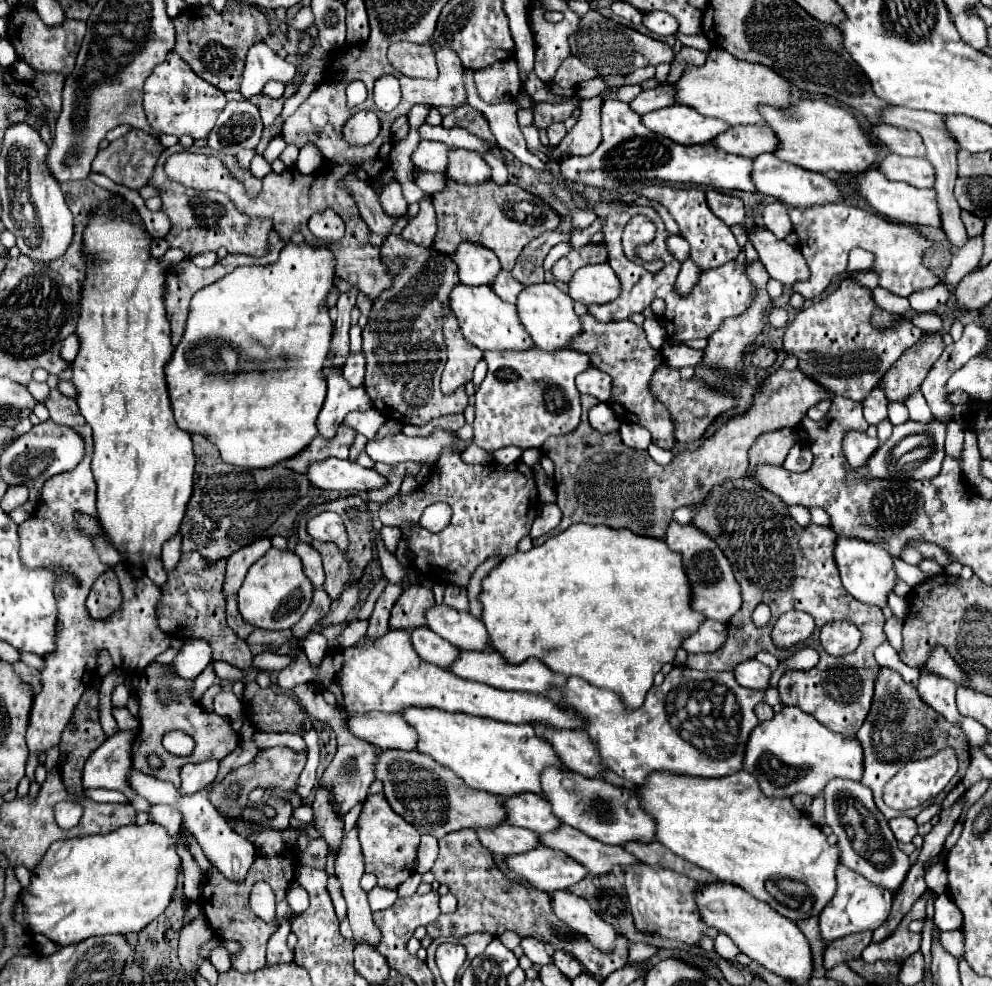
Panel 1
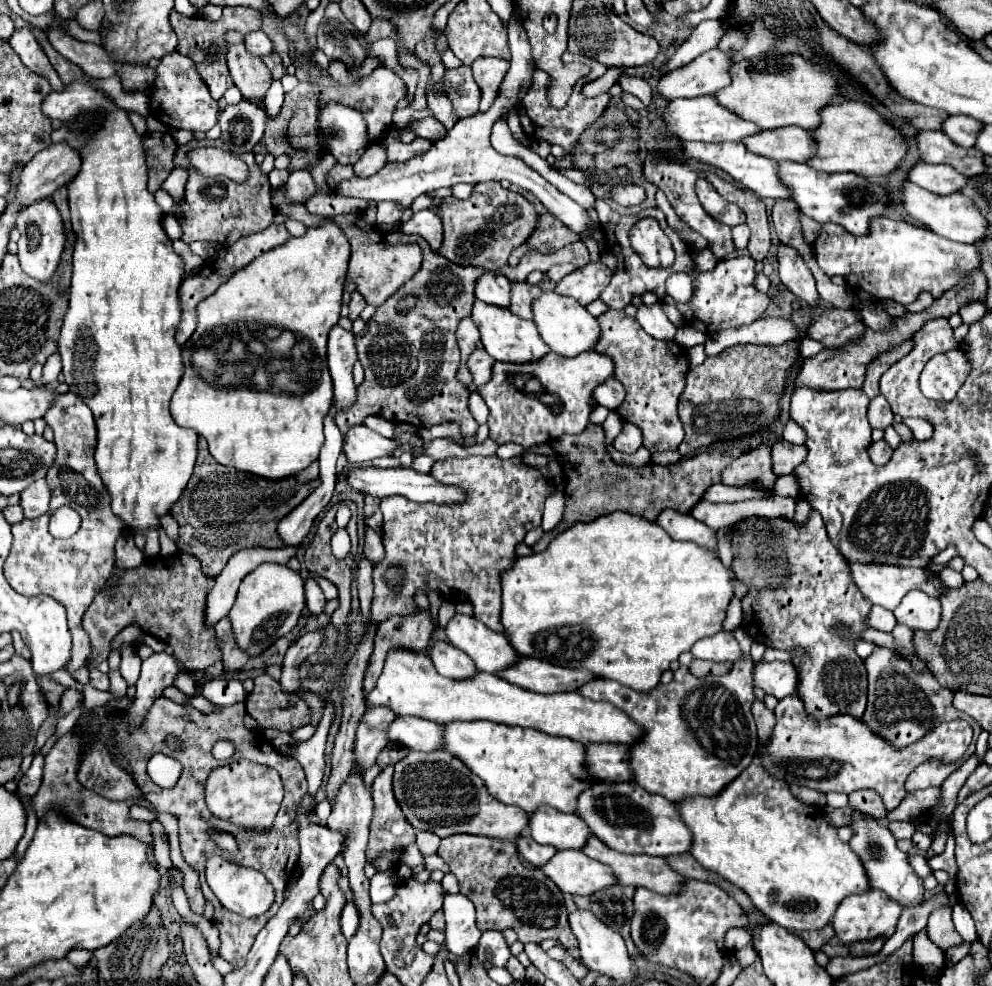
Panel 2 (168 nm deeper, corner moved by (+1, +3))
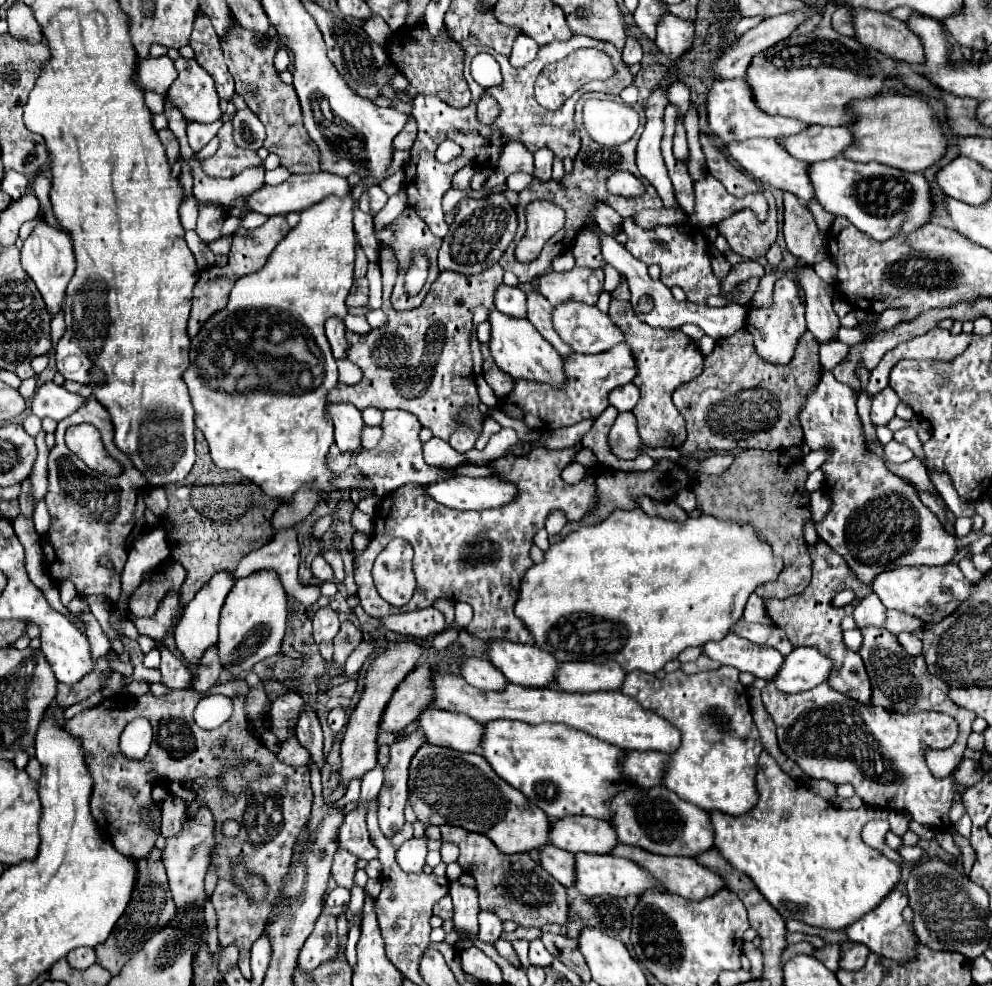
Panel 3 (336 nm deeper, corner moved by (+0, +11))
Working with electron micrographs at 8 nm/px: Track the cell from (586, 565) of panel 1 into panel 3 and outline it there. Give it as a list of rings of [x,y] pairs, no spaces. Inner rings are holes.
[[[630,509],[630,511],[614,511],[606,521],[594,527],[580,527],[578,531],[570,533],[560,543],[552,545],[544,553],[544,561],[530,567],[520,583],[520,597],[516,601],[516,617],[524,621],[528,631],[534,635],[534,641],[540,649],[550,651],[560,663],[564,661],[594,661],[594,663],[606,663],[616,661],[620,667],[630,671],[644,671],[644,673],[656,673],[660,671],[668,661],[676,659],[680,651],[686,647],[702,647],[708,641],[722,641],[730,633],[730,627],[742,617],[744,605],[748,597],[756,591],[756,585],[764,585],[778,579],[778,573],[784,569],[782,559],[776,557],[770,549],[770,543],[758,535],[754,525],[742,523],[742,521],[726,521],[712,515],[700,515],[700,517],[688,517],[686,521],[670,521],[660,517],[648,517],[642,509]]]

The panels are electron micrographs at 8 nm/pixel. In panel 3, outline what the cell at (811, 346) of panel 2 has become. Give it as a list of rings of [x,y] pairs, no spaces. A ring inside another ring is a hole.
[[[830,341],[830,343],[820,345],[820,361],[822,361],[822,367],[826,371],[832,371],[834,365],[838,365],[846,357],[848,351],[850,351],[850,347],[844,345],[844,343],[840,343],[840,341]]]

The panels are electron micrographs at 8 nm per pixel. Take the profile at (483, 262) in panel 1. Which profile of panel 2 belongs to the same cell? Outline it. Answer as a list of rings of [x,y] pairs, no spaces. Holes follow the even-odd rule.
[[[483,269],[483,275],[477,277],[477,281],[475,281],[475,297],[485,301],[485,303],[493,303],[493,305],[499,305],[499,307],[509,307],[509,279],[505,275],[495,273],[495,271]]]

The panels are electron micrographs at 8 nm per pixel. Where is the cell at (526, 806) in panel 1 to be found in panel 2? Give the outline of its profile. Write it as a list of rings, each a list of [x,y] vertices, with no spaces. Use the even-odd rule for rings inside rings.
[[[537,809],[529,815],[529,833],[537,843],[553,845],[555,849],[581,849],[591,837],[589,827],[571,813],[557,813],[557,809]]]

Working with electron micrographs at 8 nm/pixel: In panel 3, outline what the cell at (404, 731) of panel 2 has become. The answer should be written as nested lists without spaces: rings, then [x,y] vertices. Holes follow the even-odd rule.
[[[424,709],[420,713],[418,729],[426,733],[428,743],[448,747],[454,751],[478,751],[484,737],[484,725],[472,717],[450,713],[442,709]]]

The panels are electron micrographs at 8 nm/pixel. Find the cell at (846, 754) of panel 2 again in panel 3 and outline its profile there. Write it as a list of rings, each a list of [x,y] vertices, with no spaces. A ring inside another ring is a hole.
[[[768,683],[762,689],[762,701],[776,723],[782,751],[794,759],[806,775],[836,785],[850,783],[866,805],[906,811],[914,821],[930,825],[936,831],[950,829],[952,823],[948,811],[954,795],[962,795],[966,785],[956,783],[954,773],[936,779],[926,765],[924,751],[952,747],[958,737],[958,723],[954,717],[938,711],[886,711],[882,707],[858,703],[852,697],[834,691],[828,683],[806,693],[782,693],[774,683]]]

